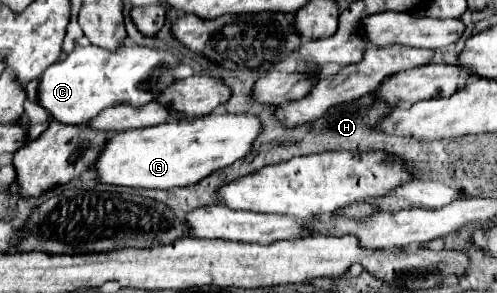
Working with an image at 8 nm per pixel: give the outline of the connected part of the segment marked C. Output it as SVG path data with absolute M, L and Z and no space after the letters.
M78 44L64 62L46 68L46 72L40 80L38 102L62 124L86 124L108 106L124 104L124 102L130 106L142 106L146 102L156 100L170 84L176 82L174 72L176 72L178 64L180 64L180 58L168 50L134 44L134 46L120 46L116 52L108 52L108 50L92 46L92 44L86 44L86 46Z

